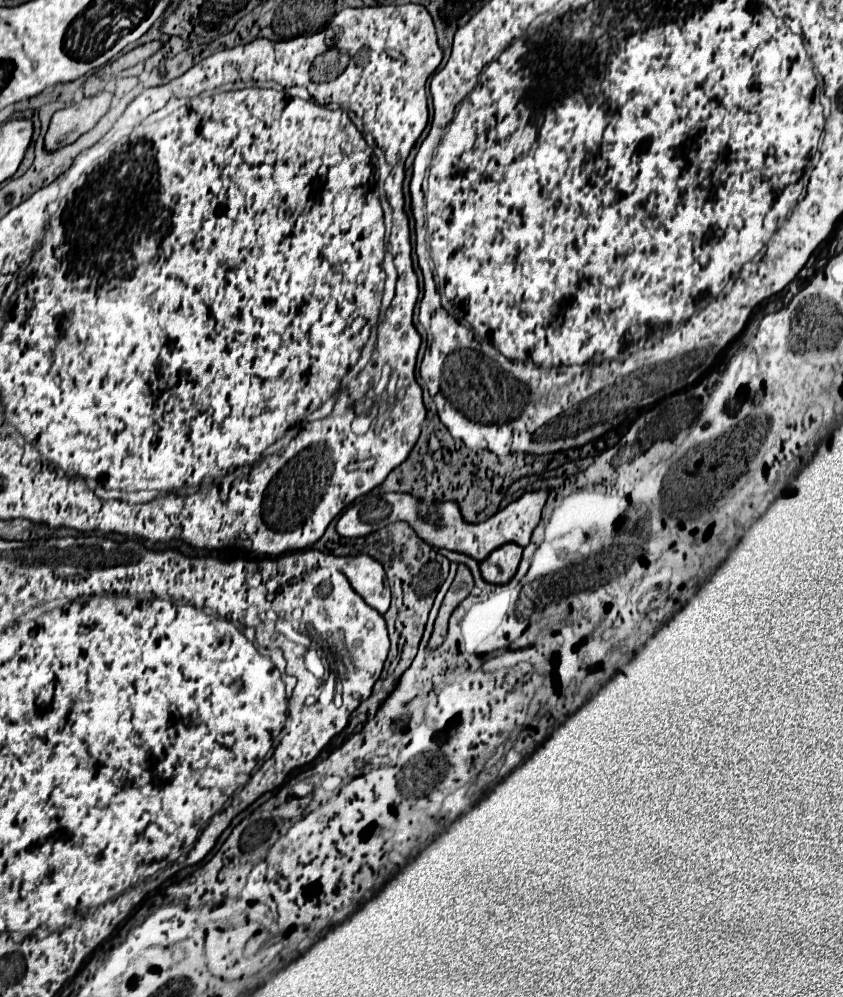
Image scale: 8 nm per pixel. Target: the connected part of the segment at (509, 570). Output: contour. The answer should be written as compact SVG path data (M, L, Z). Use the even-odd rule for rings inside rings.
M506 544L496 548L484 562L480 562L482 578L490 584L506 584L518 568L522 558L522 548L516 544Z

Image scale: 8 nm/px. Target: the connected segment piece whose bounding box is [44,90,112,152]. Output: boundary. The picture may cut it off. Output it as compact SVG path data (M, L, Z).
M104 90L98 96L84 98L76 106L58 110L52 116L48 132L44 136L44 150L56 152L58 148L76 142L84 132L92 130L96 126L96 122L110 108L110 100L112 100L112 94Z

